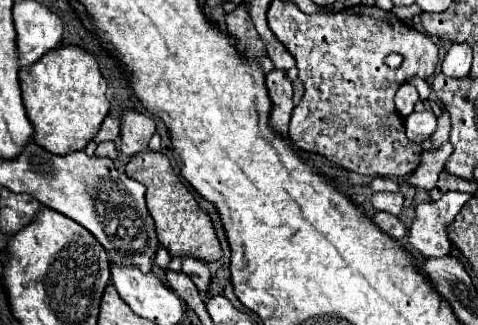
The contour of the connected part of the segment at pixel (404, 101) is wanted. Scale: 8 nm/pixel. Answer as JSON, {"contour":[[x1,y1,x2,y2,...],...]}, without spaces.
{"contour":[[403,84,395,94,395,108,403,118,413,112,417,102,419,102,419,94,417,94,415,86,411,86,411,84]]}

